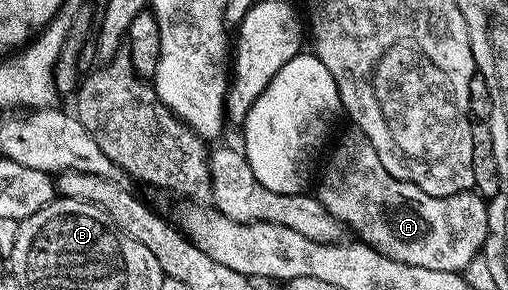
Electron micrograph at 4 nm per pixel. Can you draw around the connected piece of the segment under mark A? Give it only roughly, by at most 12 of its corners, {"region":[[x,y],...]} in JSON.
{"region":[[358,129],[319,203],[393,261],[466,272],[487,203],[401,181]]}

